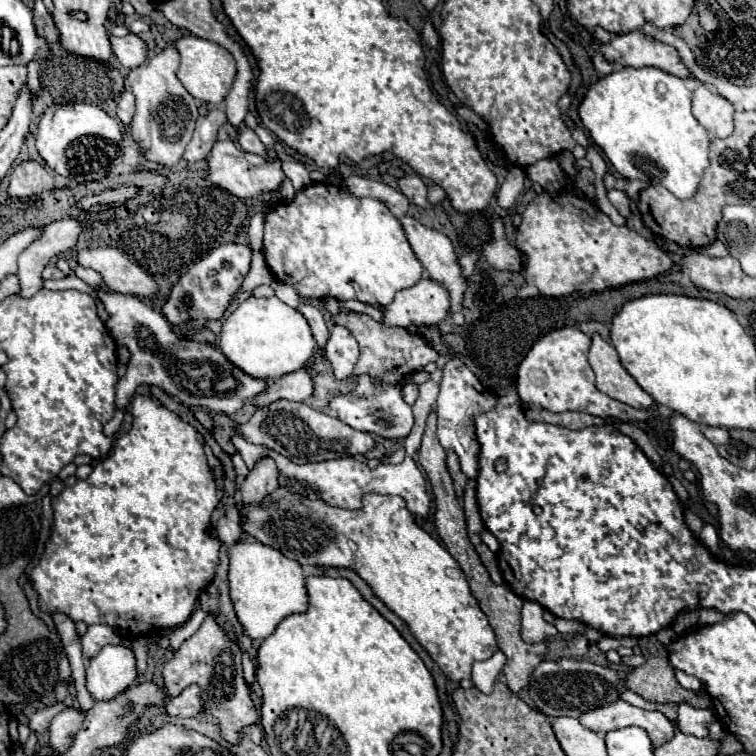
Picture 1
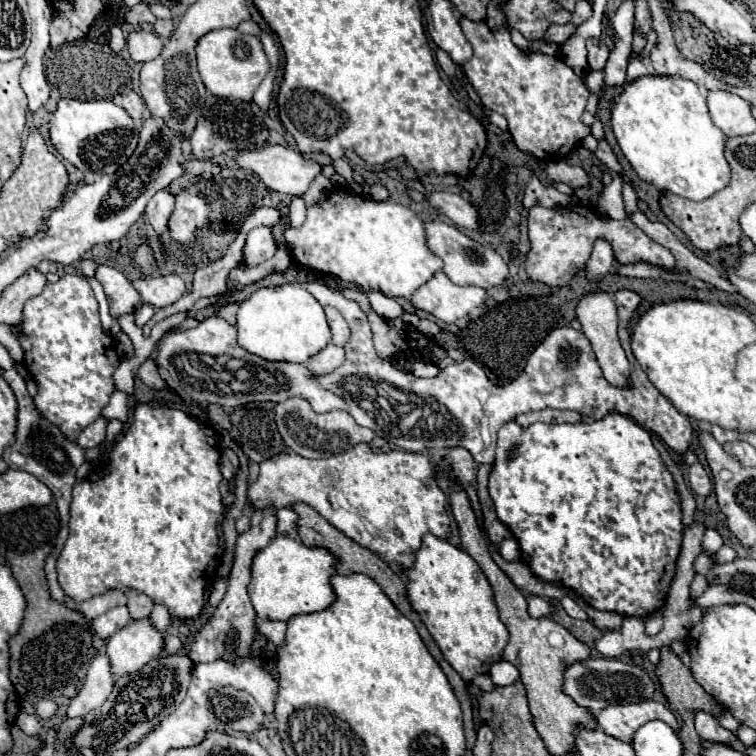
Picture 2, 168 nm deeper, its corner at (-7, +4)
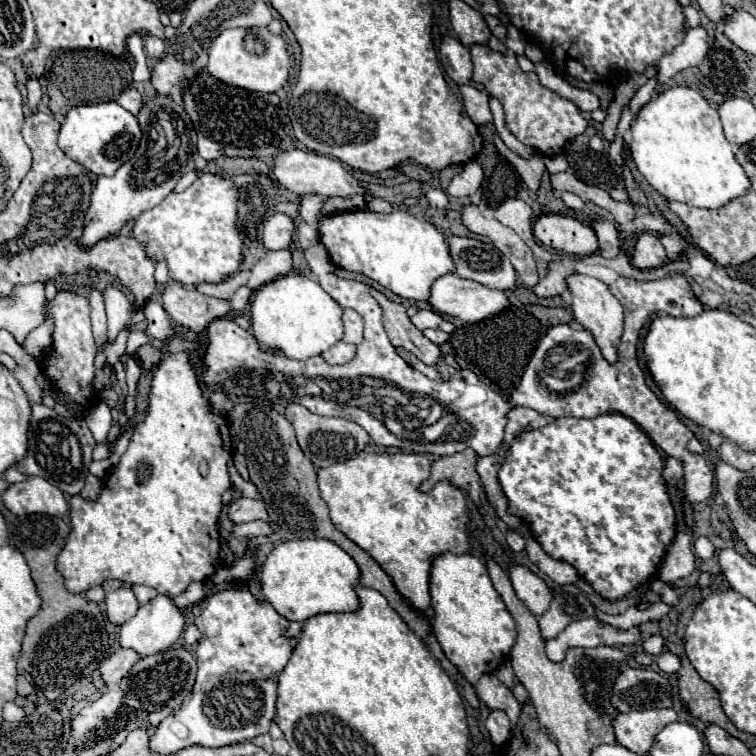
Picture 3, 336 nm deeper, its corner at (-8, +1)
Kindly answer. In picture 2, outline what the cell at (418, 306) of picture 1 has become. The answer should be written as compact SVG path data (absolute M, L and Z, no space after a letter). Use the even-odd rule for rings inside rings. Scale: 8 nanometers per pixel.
M437 272L427 284L413 294L413 306L433 314L445 324L465 318L471 310L487 300L487 292L479 286L457 286L443 272Z

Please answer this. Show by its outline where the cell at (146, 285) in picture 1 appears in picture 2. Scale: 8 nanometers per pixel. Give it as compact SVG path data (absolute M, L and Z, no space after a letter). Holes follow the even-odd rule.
M157 276L157 278L139 278L133 282L135 290L141 294L143 302L149 302L155 308L171 306L181 296L187 294L187 286L179 276Z

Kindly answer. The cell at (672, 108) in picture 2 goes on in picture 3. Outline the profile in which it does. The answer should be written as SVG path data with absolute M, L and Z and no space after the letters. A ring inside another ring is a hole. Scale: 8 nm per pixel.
M668 87L652 97L636 113L630 133L630 153L638 171L666 199L702 209L718 209L750 189L750 179L734 159L716 109L690 87Z

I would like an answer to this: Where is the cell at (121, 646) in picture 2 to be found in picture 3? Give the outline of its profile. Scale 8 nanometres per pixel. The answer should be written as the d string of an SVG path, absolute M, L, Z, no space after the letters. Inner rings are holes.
M156 595L152 601L142 605L138 613L120 627L120 647L138 651L144 659L146 655L156 655L170 649L184 631L184 615L172 605L172 599L166 595Z

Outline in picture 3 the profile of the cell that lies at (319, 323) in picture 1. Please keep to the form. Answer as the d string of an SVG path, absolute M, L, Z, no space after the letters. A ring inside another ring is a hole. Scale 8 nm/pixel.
M344 309L342 323L344 323L342 341L358 345L362 341L362 319L360 319L360 315L356 311L352 311L352 309Z

